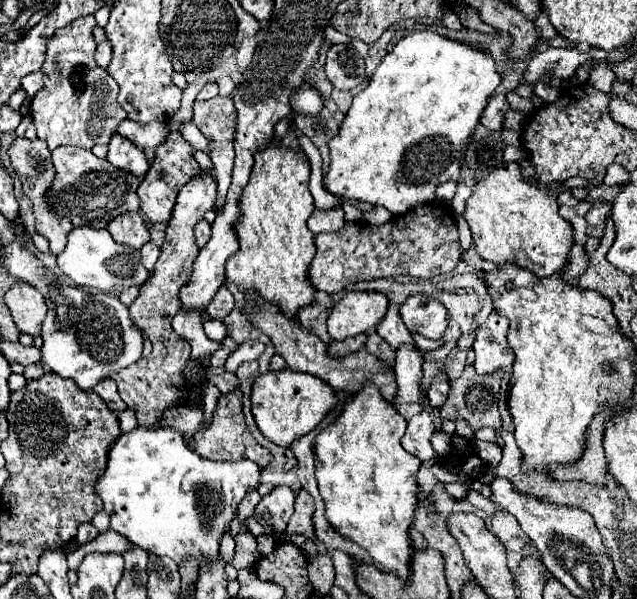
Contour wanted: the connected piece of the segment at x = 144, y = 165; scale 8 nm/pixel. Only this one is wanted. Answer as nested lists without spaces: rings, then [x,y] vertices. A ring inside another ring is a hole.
[[[114,133],[110,145],[108,145],[108,157],[106,157],[114,167],[118,169],[124,169],[124,171],[130,171],[138,177],[146,175],[150,165],[148,165],[148,159],[146,155],[132,143],[132,141],[126,141],[126,137]]]

